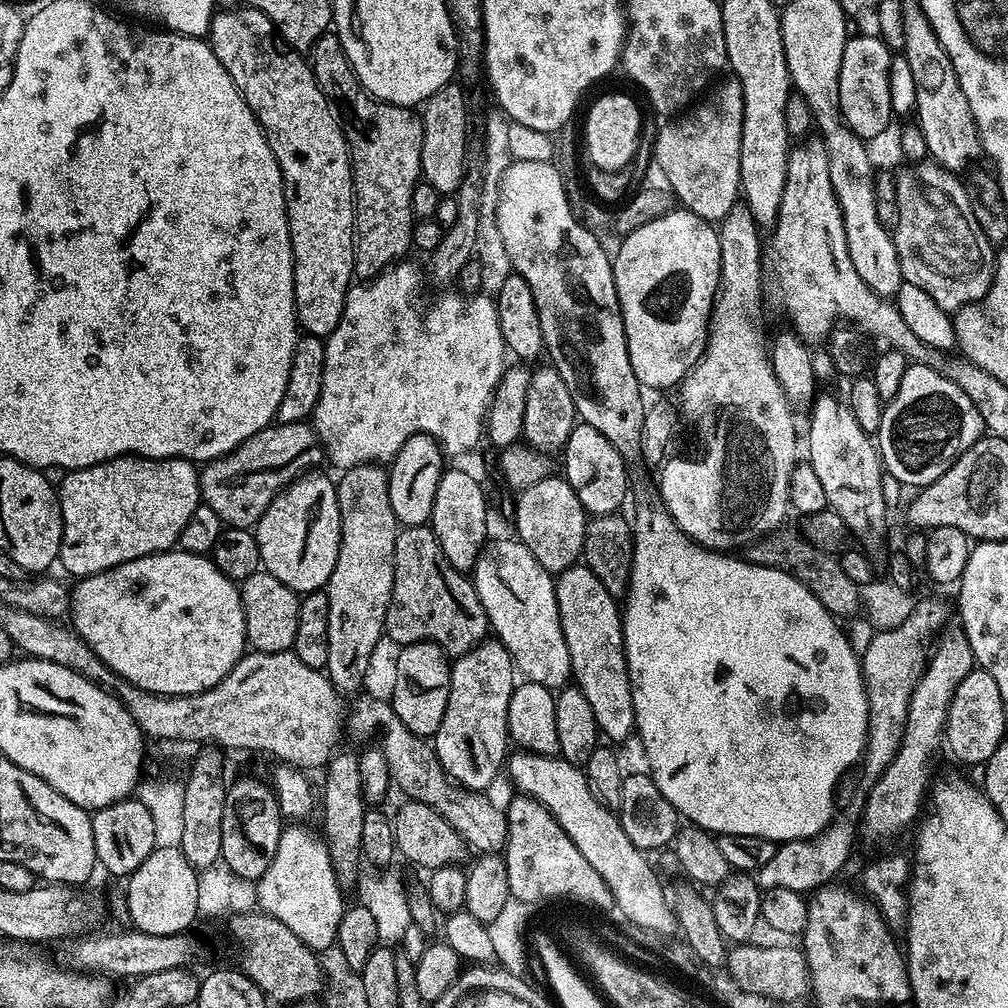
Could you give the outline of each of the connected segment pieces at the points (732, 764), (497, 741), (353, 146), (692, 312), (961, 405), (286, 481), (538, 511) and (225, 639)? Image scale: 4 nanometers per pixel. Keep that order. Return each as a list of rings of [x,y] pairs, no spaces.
[[[647,475],[636,479],[636,495],[630,498],[633,512],[633,516],[630,516],[632,576],[628,580],[626,599],[623,601],[625,604],[622,604],[624,657],[632,683],[635,731],[638,736],[640,732],[640,744],[648,759],[647,771],[658,790],[662,790],[664,797],[676,807],[689,825],[705,828],[724,838],[761,836],[777,842],[807,841],[828,827],[834,816],[832,795],[836,792],[836,783],[840,775],[864,755],[864,743],[868,741],[868,706],[861,657],[852,649],[845,629],[836,625],[839,624],[837,617],[828,612],[826,606],[814,598],[812,591],[798,582],[798,578],[782,570],[751,564],[746,558],[740,557],[739,560],[732,556],[736,554],[705,548],[696,540],[691,540],[669,514],[659,483],[655,479],[648,479]]]
[[[496,638],[481,640],[465,656],[455,657],[451,665],[452,681],[448,687],[450,698],[446,706],[446,714],[434,737],[434,749],[441,766],[453,781],[456,779],[457,785],[469,790],[485,790],[490,786],[491,779],[502,772],[510,752],[508,707],[512,692],[518,683],[518,671],[511,653]]]
[[[325,34],[321,36],[320,41],[315,46],[316,64],[314,60],[314,71],[316,73],[316,82],[319,84],[324,95],[329,101],[338,103],[344,107],[344,112],[348,115],[348,124],[346,120],[346,139],[352,158],[352,183],[354,185],[354,247],[356,250],[356,263],[354,272],[361,281],[367,282],[379,276],[385,270],[393,267],[397,262],[403,261],[408,252],[408,247],[412,244],[412,195],[416,192],[416,183],[421,183],[420,163],[422,162],[422,134],[424,133],[424,121],[419,115],[416,116],[411,107],[403,104],[385,104],[384,101],[376,99],[375,96],[369,96],[367,90],[356,79],[356,71],[352,69],[352,63],[348,61],[348,55],[344,53],[344,47],[340,37],[335,34]]]
[[[673,210],[654,218],[654,222],[646,222],[646,226],[638,226],[625,236],[620,251],[611,257],[611,261],[634,374],[647,381],[648,390],[672,388],[675,384],[677,387],[704,357],[704,350],[708,347],[712,307],[720,286],[720,237],[717,229],[690,211]]]
[[[912,362],[906,374],[902,374],[898,394],[885,403],[878,433],[878,451],[886,472],[900,484],[927,486],[979,440],[984,431],[984,423],[974,402],[966,398],[961,388],[932,368]]]
[[[273,423],[258,434],[246,438],[232,452],[209,460],[199,469],[200,494],[203,503],[218,514],[229,528],[251,529],[270,506],[276,493],[287,488],[293,480],[305,475],[311,464],[325,459],[324,449],[316,438],[311,423]]]
[[[553,474],[542,478],[542,482],[534,482],[534,486],[523,489],[516,500],[516,531],[519,541],[529,548],[530,554],[542,567],[551,574],[559,574],[581,559],[584,551],[584,535],[588,529],[588,520],[582,502],[578,502],[578,494],[569,486],[563,475]]]
[[[169,550],[155,552],[152,556],[143,556],[130,562],[122,562],[105,572],[93,576],[85,576],[75,581],[76,589],[72,592],[72,624],[75,635],[79,636],[110,671],[117,672],[121,678],[130,681],[136,688],[147,692],[155,692],[158,696],[175,698],[178,696],[197,696],[199,692],[209,692],[216,685],[221,684],[230,674],[230,670],[240,661],[246,652],[246,637],[244,635],[244,607],[240,601],[240,589],[237,581],[226,578],[222,570],[208,556],[190,554],[183,550]]]

